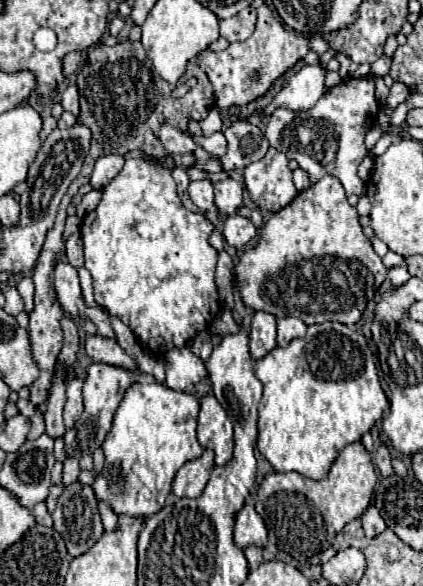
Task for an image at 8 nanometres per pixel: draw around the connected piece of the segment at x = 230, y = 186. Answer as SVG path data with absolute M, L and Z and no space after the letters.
M226 178L214 184L214 194L216 194L216 208L218 212L226 216L238 214L238 208L242 206L242 184L236 182L234 178Z

